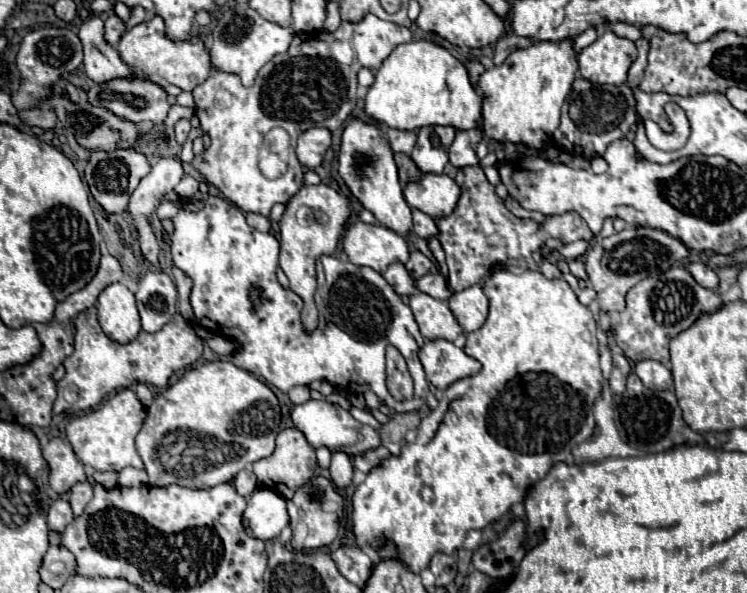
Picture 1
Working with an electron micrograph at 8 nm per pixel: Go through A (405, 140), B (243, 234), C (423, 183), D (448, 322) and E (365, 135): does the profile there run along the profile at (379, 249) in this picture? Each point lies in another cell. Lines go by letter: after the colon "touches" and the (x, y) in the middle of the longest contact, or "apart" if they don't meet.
A: apart
B: touches (362, 265)
C: apart
D: apart
E: touches (393, 231)

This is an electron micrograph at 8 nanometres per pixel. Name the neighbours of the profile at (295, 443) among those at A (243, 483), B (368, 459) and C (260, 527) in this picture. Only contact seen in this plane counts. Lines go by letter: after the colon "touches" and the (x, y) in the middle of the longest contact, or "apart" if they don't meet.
A: touches (254, 475)
B: apart
C: touches (273, 490)

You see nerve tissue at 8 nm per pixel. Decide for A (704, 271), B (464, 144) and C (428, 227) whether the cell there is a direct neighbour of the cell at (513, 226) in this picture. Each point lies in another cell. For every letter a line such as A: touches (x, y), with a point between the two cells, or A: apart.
A: apart
B: touches (466, 166)
C: touches (436, 226)

